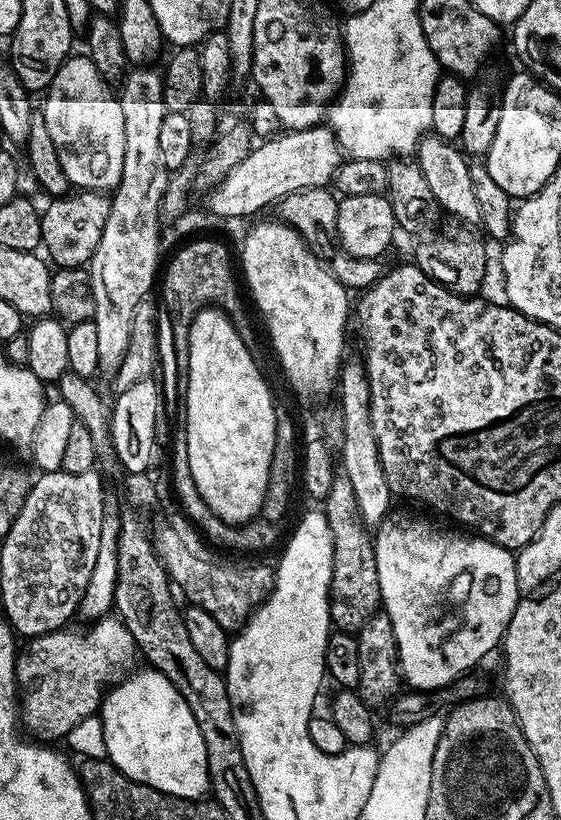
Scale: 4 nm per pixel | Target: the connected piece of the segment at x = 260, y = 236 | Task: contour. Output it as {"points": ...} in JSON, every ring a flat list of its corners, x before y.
{"points":[[279,218,264,220,249,230,248,237,244,240,244,249,240,252,240,264,244,267,244,280,252,291,252,300,256,303,257,310,264,315,272,348,280,359,280,368,284,371,289,386,304,400,324,396,331,388,333,391,341,363,345,359,344,331,348,328,349,289,341,286,338,278,330,274,324,261,310,251,308,243]]}

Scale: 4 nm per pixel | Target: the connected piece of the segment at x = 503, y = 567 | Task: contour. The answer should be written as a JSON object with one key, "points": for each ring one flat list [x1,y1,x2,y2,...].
{"points":[[389,514,384,521,375,529,374,540,377,545,384,544,382,548,382,560,392,573,387,573,386,587,382,592,382,608,387,612,390,622,393,624,394,638,396,639,396,654,398,657,399,675,403,683,409,689,420,693,432,693,439,689,445,689,459,680,465,674,473,671,475,664,483,656,488,656,492,651,501,647,504,632,508,629,510,618,516,609,516,603,520,601,520,591,518,590,518,574,516,573,516,558,509,549,498,546,492,540,485,540,483,536,468,535,459,536,456,532,443,532,440,528,435,528,428,520,423,520,420,516,395,516]]}

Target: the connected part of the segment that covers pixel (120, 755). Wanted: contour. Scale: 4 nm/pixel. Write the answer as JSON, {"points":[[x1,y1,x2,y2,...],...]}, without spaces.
{"points":[[144,666,141,672,135,672,125,675,119,682,111,685,104,694,103,704,100,705,98,715,102,730,106,734,107,759,112,761,118,771,126,774,126,778,134,782,142,782,154,790,162,790,183,800,205,799,210,792,206,742,202,742,202,730,198,722,194,722,194,714,190,714,186,698,178,694,170,678,166,678,155,668]]}

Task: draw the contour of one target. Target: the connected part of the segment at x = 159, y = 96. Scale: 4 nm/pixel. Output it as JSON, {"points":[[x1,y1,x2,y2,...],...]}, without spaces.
{"points":[[152,66,133,67,131,71,125,75,122,81,122,87,119,89,121,92,118,92,118,99,122,106,122,122,126,126,126,154,124,155,124,161,122,162,122,178,110,196,112,201,112,205,110,206,110,218,106,218,106,230,102,230,102,242,98,242,98,250,94,250,94,254,90,261,90,283,94,298,94,312,92,319,96,321,96,325,98,326,98,362,100,363,100,372,104,374,106,374,106,372,115,374,121,368,121,365,123,365,128,348,131,347,131,324,132,319,135,316,135,308,149,295,147,292,151,290,152,283,155,282,156,284,158,280,158,270,156,274,156,267,160,264,160,224,162,225,160,203,162,202,164,191,168,185,170,170,166,166,166,162,162,162,162,150,158,143,162,127,162,118,169,110,167,106,164,105,164,78,159,71,156,73,156,70,157,69]]}

